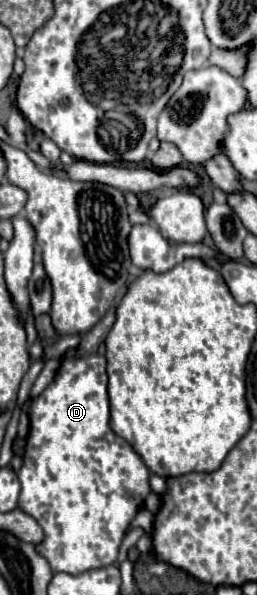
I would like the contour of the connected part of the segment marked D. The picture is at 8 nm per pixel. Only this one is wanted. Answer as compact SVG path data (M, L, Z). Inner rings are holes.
M69 348L61 358L61 366L53 382L31 404L31 428L25 442L23 466L17 474L21 482L19 510L33 516L43 528L45 538L35 546L35 550L49 562L53 572L67 572L77 576L87 570L115 564L125 532L139 512L139 506L143 506L147 494L151 492L151 472L139 454L109 426L105 368L105 356L79 356L77 348Z

